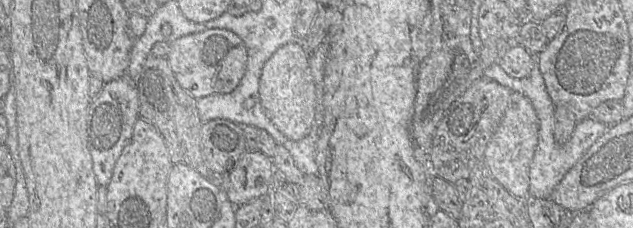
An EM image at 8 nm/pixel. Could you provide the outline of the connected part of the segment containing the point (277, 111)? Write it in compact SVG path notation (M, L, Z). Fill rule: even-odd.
M299 41L280 47L265 63L259 84L260 102L275 127L290 140L301 140L311 131L316 109L316 89L309 55Z

